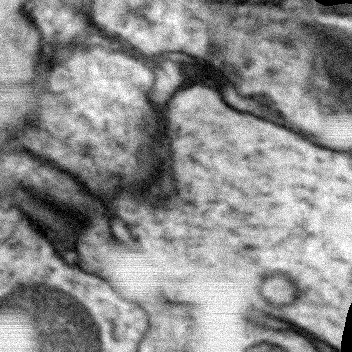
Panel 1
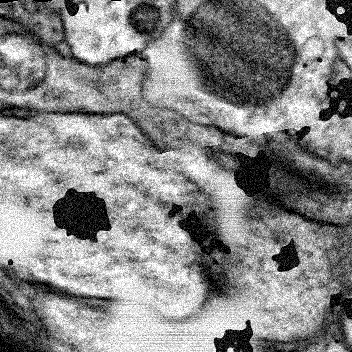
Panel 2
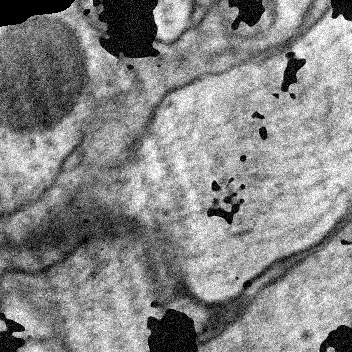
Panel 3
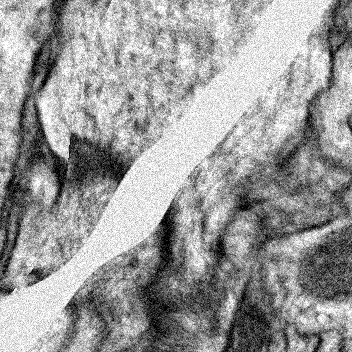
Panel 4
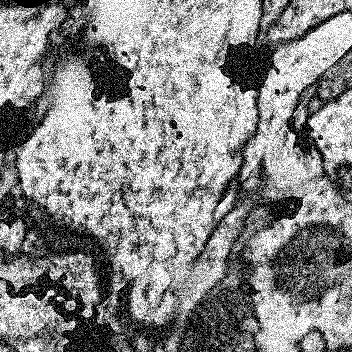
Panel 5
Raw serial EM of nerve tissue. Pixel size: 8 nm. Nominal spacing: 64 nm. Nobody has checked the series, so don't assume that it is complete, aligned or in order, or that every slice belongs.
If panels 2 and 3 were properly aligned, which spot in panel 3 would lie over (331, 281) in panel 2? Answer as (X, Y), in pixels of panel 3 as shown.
(70, 319)

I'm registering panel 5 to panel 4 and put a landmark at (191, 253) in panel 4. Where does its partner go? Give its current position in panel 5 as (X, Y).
(160, 272)

